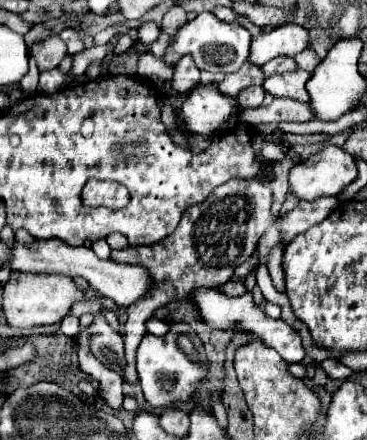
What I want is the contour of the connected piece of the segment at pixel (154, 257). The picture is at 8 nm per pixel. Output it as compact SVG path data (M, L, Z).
M231 179L231 181L223 183L221 187L217 187L203 203L197 203L197 205L191 205L189 209L185 209L177 229L169 237L165 237L153 245L129 245L125 249L111 253L113 261L145 265L147 271L151 273L151 277L155 279L155 287L149 291L149 295L145 295L141 301L137 301L129 307L129 319L125 323L125 335L123 335L125 337L125 359L127 359L127 365L123 367L123 373L125 373L123 381L125 383L137 383L135 349L141 343L141 337L147 333L145 321L153 315L153 311L165 303L173 303L177 299L183 301L193 289L217 287L217 285L227 283L233 277L235 267L241 265L257 249L261 235L271 225L273 225L273 215L271 215L271 191L269 191L269 187L265 187L259 179Z

